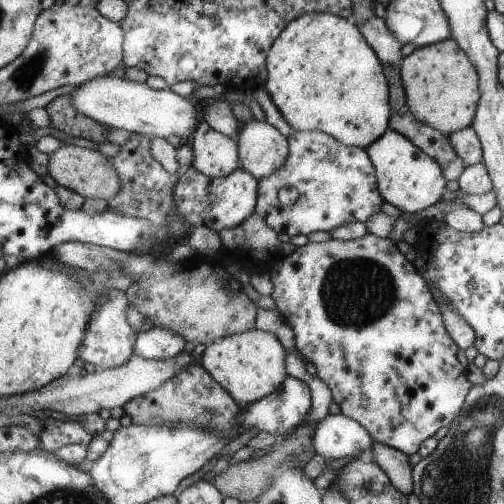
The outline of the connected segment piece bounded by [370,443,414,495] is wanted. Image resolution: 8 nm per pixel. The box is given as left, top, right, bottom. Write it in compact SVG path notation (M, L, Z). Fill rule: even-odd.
M377 443L373 452L370 453L370 458L387 471L393 484L400 491L403 491L406 495L414 492L414 478L408 454L383 443Z

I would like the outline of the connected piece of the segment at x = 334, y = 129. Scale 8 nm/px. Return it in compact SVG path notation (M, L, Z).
M311 12L289 22L269 52L268 74L265 88L295 131L322 132L348 147L368 149L390 129L393 111L385 65L353 20Z

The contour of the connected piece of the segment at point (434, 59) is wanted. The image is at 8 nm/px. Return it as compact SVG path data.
M454 39L417 47L400 64L408 106L419 122L452 135L474 123L480 98L480 74Z

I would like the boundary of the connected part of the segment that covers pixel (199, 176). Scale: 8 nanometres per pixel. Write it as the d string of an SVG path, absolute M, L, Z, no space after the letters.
M190 165L182 169L176 179L176 185L170 191L169 205L174 209L174 214L182 217L191 229L205 226L219 234L223 230L237 228L256 212L260 181L244 167L227 177L211 179Z

